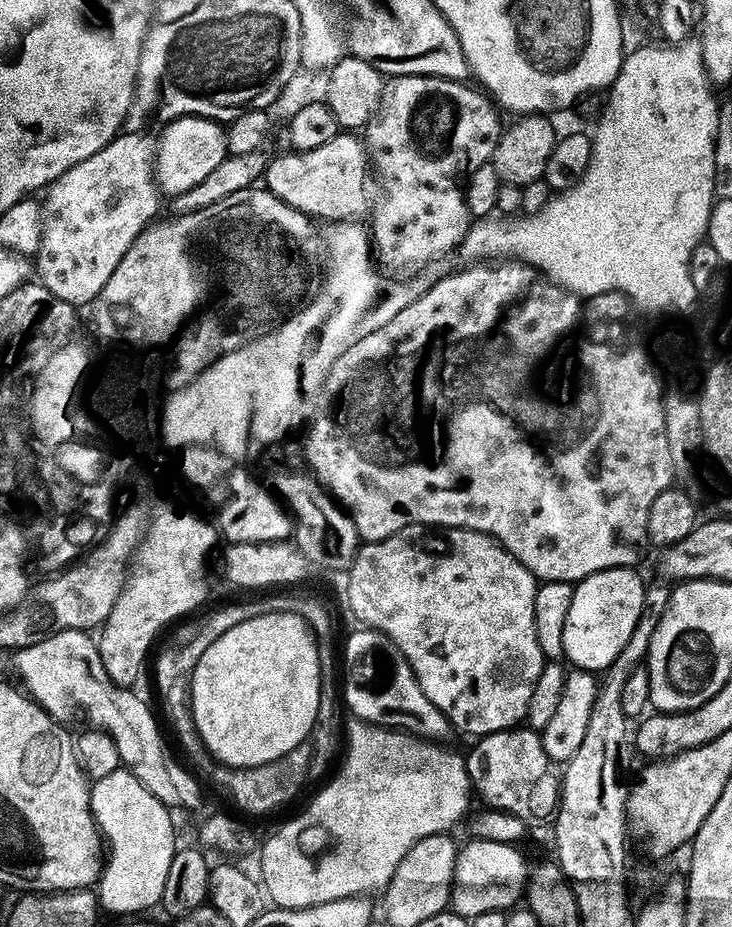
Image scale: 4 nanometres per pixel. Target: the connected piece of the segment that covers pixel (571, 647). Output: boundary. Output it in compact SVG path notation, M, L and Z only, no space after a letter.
M632 570L603 572L575 589L564 630L564 653L576 668L603 673L629 645L638 622L645 619L644 588Z

